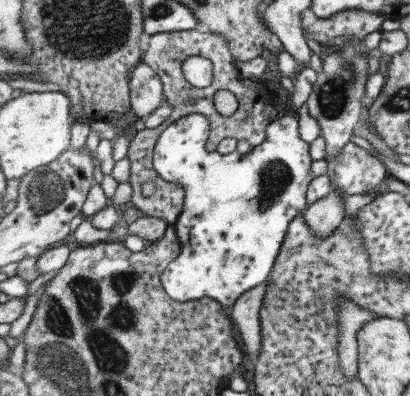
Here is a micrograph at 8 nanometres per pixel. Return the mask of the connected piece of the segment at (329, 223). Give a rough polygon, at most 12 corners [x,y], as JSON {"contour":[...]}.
{"contour":[[342,191],[312,203],[301,215],[326,237],[346,214]]}

